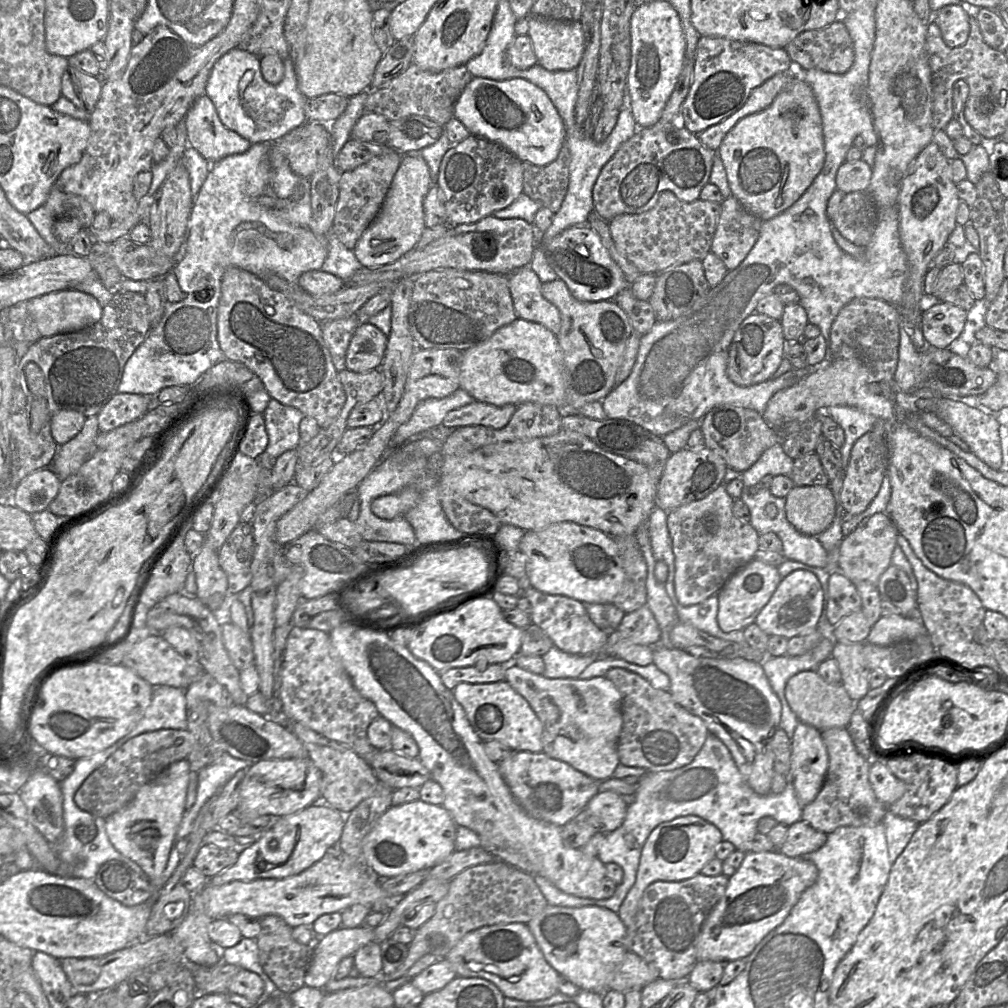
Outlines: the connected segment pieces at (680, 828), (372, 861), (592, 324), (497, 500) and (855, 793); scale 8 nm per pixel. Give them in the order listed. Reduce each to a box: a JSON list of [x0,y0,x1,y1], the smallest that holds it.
[[618,816,722,926],[363,799,457,880],[541,279,633,409],[440,429,658,537],[801,728,888,835]]

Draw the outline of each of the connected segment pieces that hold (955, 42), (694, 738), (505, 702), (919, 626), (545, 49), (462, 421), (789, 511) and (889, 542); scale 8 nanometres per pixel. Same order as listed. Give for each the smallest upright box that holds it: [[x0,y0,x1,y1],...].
[[933,5,970,48],[605,669,709,772],[453,681,543,752],[866,615,927,646],[528,16,584,71],[442,400,516,429],[785,486,836,536],[837,512,898,585]]

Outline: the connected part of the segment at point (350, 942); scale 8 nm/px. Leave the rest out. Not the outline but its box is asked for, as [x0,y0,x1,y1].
[305,925,374,988]

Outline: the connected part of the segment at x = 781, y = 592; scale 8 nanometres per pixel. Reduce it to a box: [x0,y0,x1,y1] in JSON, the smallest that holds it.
[754,570,823,639]

